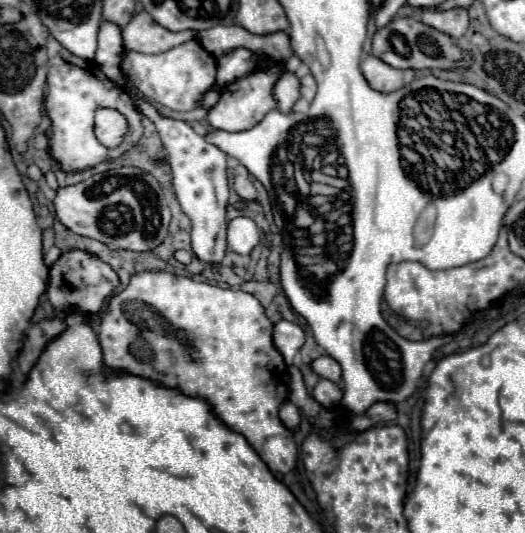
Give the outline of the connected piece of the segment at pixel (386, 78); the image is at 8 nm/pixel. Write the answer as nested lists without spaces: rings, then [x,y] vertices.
[[[368,55],[360,63],[362,75],[366,77],[368,85],[380,93],[392,93],[402,89],[402,71],[396,71],[394,67],[388,67],[384,61]]]

